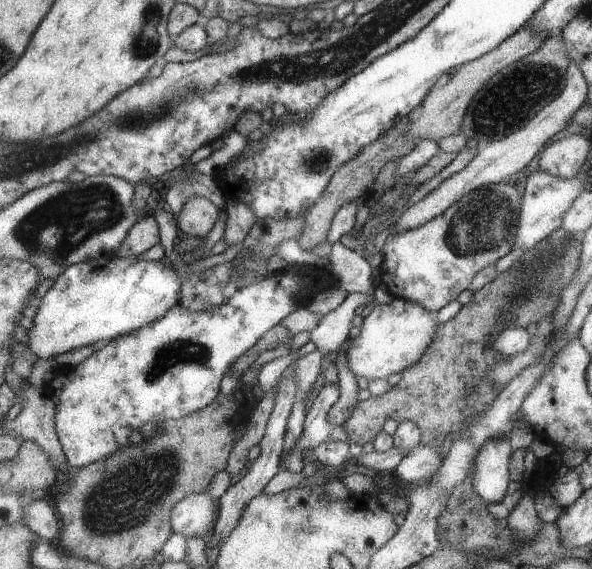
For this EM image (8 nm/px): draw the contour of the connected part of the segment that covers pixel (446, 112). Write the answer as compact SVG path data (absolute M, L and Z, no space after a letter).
M527 27L521 28L517 33L514 33L508 40L503 41L499 47L492 49L489 53L482 55L479 59L469 61L463 64L455 71L453 77L444 86L433 88L424 102L416 107L409 115L411 119L411 127L409 127L409 137L411 139L433 139L433 141L441 141L447 135L457 135L461 132L466 113L469 109L469 104L473 103L473 99L481 88L487 85L493 77L505 69L508 65L523 59L530 53L535 53L543 47L543 43L550 37L533 37L533 31Z

